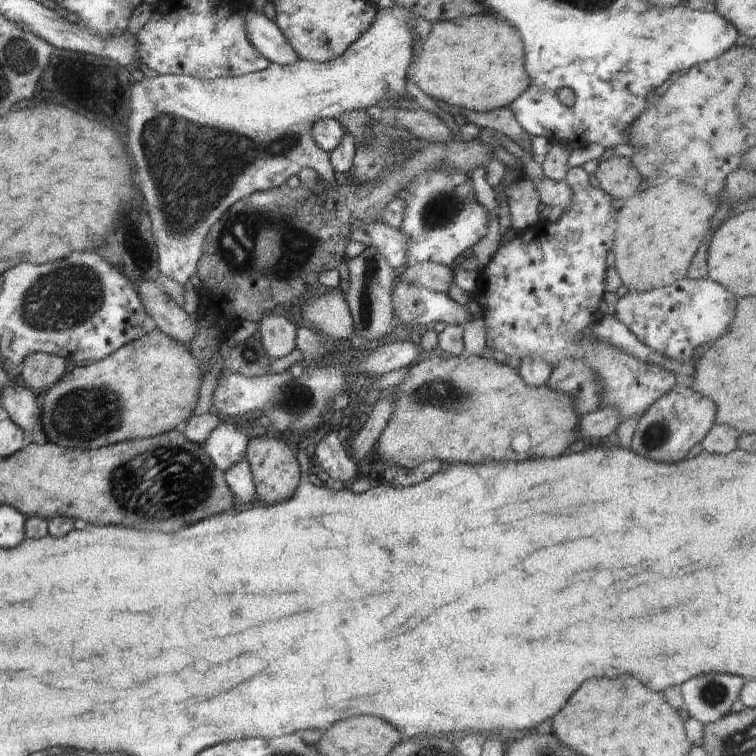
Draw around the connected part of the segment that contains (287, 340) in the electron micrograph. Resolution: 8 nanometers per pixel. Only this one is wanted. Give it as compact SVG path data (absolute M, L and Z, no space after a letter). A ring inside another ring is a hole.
M274 314L261 316L258 337L272 360L282 358L296 348L297 322L298 320L286 320Z

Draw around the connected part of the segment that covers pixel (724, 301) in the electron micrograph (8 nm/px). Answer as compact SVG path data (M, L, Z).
M710 277L704 280L682 278L646 292L628 291L619 298L614 315L656 354L674 362L689 362L698 346L716 342L724 336L730 320L734 318L734 306L736 302L732 294Z

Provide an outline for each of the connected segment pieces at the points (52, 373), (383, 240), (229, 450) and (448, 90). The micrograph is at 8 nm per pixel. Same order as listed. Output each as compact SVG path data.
M48 353L28 354L22 362L18 381L32 390L51 387L66 372L67 362Z
M366 222L363 230L368 236L368 247L372 246L380 256L388 262L388 266L394 269L402 269L408 258L406 258L405 236L400 230L390 228L386 223Z
M233 421L222 422L202 445L206 457L224 473L230 466L245 459L249 439L242 429Z
M492 13L433 22L430 34L420 39L420 52L413 57L407 73L410 80L414 82L414 86L420 88L432 99L446 101L446 104L458 106L464 110L488 112L507 107L530 86L531 77L524 70L525 52L520 34L507 21Z

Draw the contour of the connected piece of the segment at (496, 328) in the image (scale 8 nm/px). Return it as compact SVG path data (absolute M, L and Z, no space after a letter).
M582 166L567 168L565 178L565 183L568 184L568 188L570 188L570 192L572 192L572 202L570 202L568 208L563 210L561 218L558 218L554 223L539 220L536 225L520 230L508 244L504 244L504 246L500 245L483 270L477 270L478 278L476 279L476 288L472 292L473 298L480 304L479 307L483 312L483 325L485 326L486 346L488 346L488 348L492 348L492 350L496 352L504 352L512 362L520 361L522 357L530 356L530 354L542 356L542 360L548 362L548 364L552 364L552 367L556 366L558 362L566 360L566 358L584 360L584 362L594 370L596 380L600 382L600 392L598 392L598 394L600 394L600 408L618 406L618 418L620 418L621 423L624 422L626 418L634 418L634 416L641 416L644 414L658 398L662 398L664 394L668 394L668 392L672 390L672 386L677 384L680 380L677 376L674 376L672 372L668 372L666 368L660 368L660 366L656 366L656 364L652 364L652 362L642 362L642 360L638 360L638 358L634 358L634 356L630 356L630 354L626 354L626 352L622 352L622 350L616 350L614 346L610 346L610 344L606 344L606 342L602 342L602 340L594 340L590 334L586 334L586 332L590 330L590 326L592 326L594 322L598 322L603 316L600 311L600 302L602 302L602 296L606 289L606 272L608 270L606 265L606 254L608 254L608 250L613 248L613 240L615 239L616 228L618 228L618 224L616 224L617 210L612 206L613 198L610 194L606 194L606 192L602 190L602 187L594 188L594 186L590 184L588 181L588 172L586 172Z

